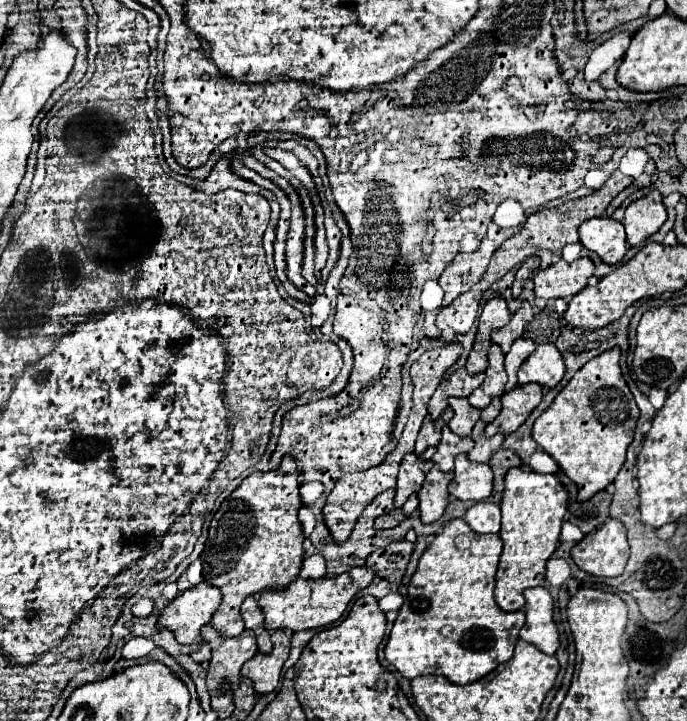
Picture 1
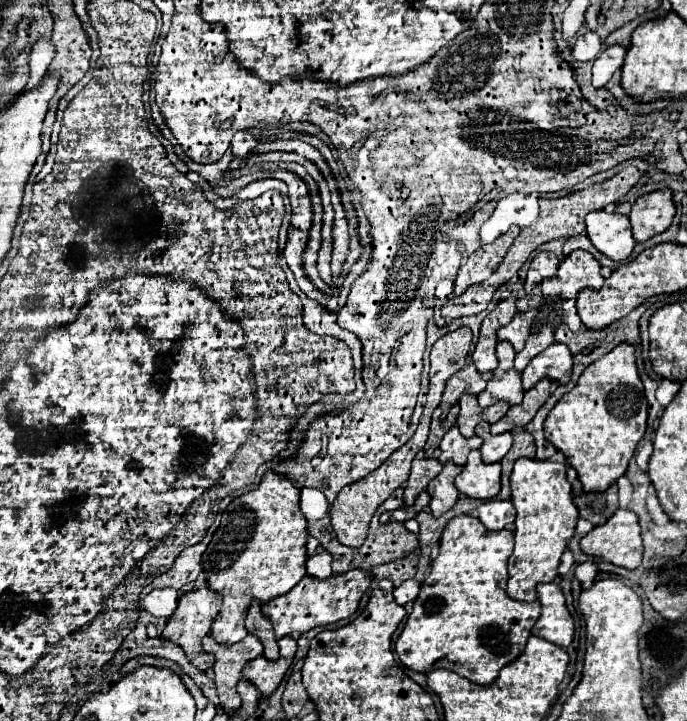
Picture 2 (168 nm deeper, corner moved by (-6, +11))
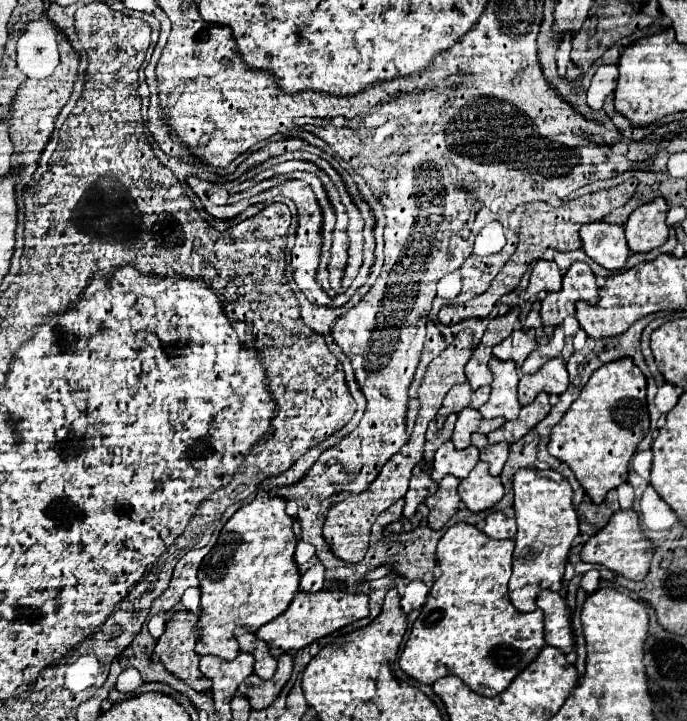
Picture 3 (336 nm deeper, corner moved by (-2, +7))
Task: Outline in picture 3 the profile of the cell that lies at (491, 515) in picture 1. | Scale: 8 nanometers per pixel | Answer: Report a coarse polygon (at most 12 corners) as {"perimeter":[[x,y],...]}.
{"perimeter":[[491,512],[483,522],[489,538],[513,538],[515,518]]}

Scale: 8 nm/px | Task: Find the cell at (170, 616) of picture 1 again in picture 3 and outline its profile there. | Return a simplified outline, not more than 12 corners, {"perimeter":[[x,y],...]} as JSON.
{"perimeter":[[171,616],[157,640],[153,660],[207,692],[211,680],[199,672],[195,644],[199,616]]}

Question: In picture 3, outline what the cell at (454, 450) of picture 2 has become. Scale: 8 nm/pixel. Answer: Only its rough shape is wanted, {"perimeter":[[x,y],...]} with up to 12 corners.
{"perimeter":[[449,442],[435,454],[431,478],[447,474],[465,478],[477,462],[479,450],[457,450]]}

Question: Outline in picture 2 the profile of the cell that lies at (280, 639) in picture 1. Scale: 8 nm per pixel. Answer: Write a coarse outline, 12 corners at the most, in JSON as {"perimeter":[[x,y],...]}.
{"perimeter":[[279,640],[275,662],[263,656],[243,668],[243,678],[255,684],[263,698],[271,696],[289,670],[297,642]]}

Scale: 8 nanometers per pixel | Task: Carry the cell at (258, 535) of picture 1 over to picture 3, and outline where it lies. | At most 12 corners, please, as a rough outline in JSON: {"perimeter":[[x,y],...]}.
{"perimeter":[[257,496],[199,566],[195,652],[233,660],[299,590],[283,498]]}

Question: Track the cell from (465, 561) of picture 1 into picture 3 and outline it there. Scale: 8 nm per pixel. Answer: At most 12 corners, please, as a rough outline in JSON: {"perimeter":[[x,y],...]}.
{"perimeter":[[467,522],[437,544],[399,656],[421,684],[453,674],[497,696],[545,646],[513,608],[513,540]]}

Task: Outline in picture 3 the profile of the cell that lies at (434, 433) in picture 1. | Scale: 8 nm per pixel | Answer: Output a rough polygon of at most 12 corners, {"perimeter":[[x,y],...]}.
{"perimeter":[[449,414],[441,430],[427,428],[425,462],[433,464],[437,448],[451,438],[457,414]]}

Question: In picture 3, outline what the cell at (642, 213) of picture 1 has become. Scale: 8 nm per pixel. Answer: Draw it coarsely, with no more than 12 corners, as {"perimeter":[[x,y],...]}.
{"perimeter":[[665,198],[641,204],[625,222],[631,252],[667,240]]}

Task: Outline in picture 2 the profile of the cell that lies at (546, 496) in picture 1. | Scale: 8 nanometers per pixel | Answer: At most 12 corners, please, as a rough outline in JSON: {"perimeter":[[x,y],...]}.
{"perimeter":[[565,464],[511,474],[515,550],[507,592],[535,602],[577,526]]}

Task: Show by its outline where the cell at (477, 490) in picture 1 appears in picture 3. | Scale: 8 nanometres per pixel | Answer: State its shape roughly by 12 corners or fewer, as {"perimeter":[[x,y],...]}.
{"perimeter":[[479,462],[461,480],[459,496],[471,512],[503,498],[503,484]]}

